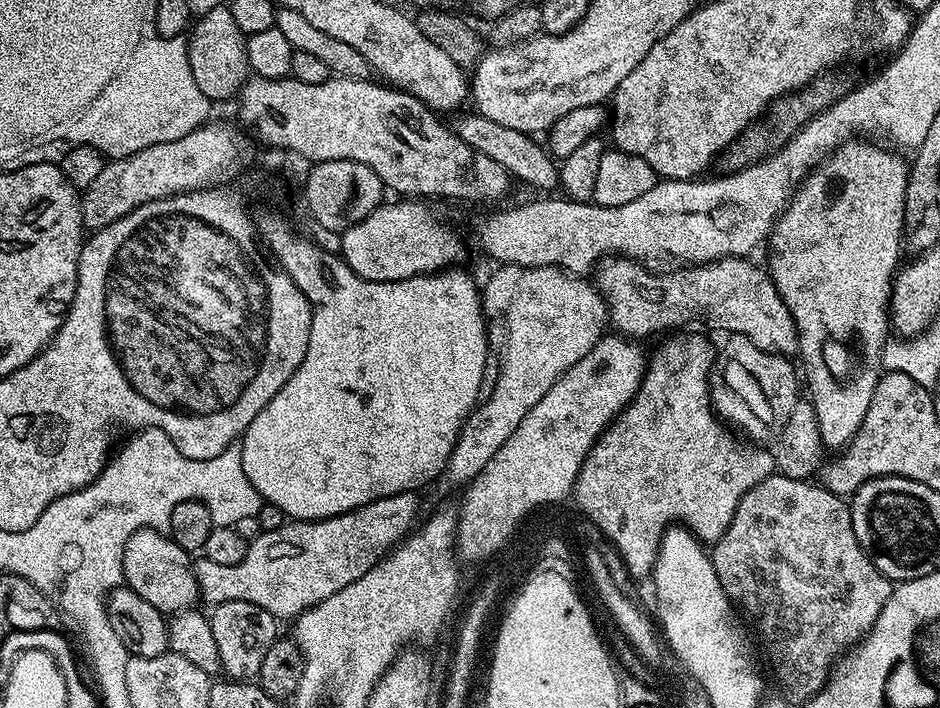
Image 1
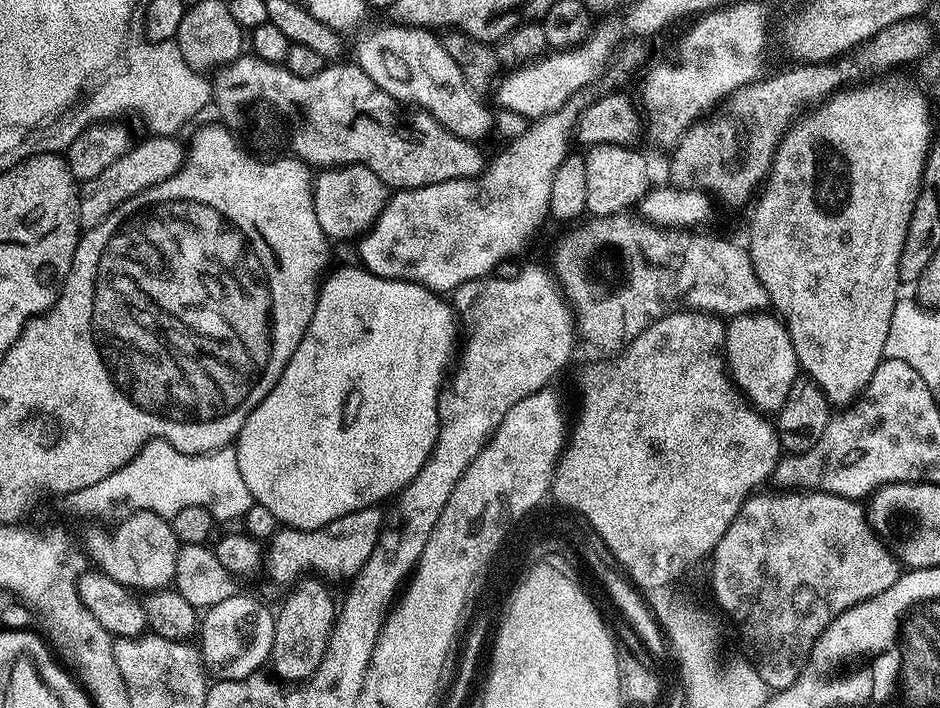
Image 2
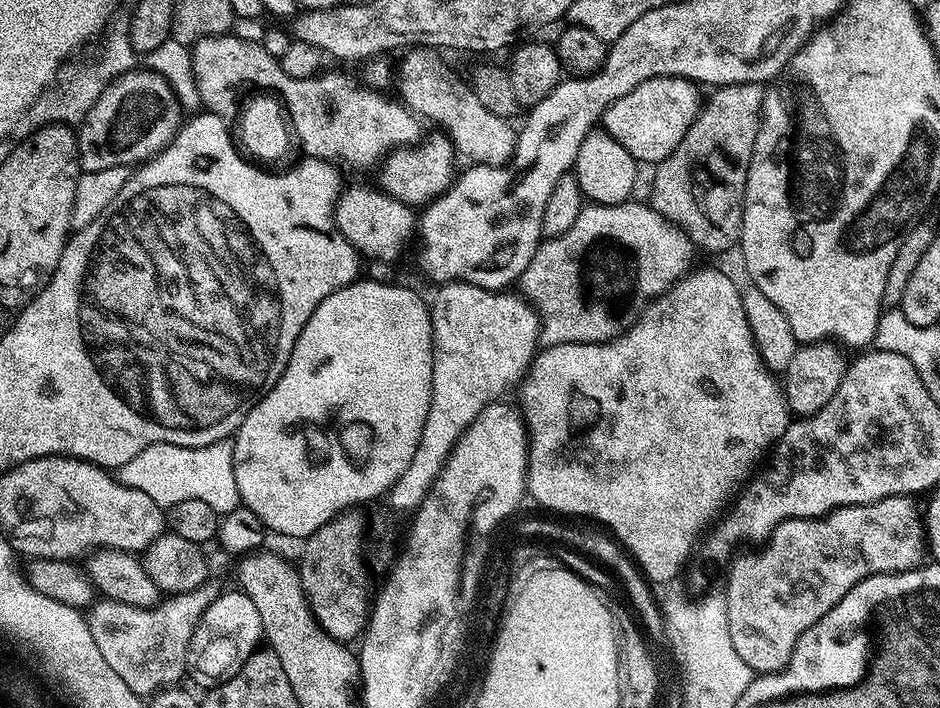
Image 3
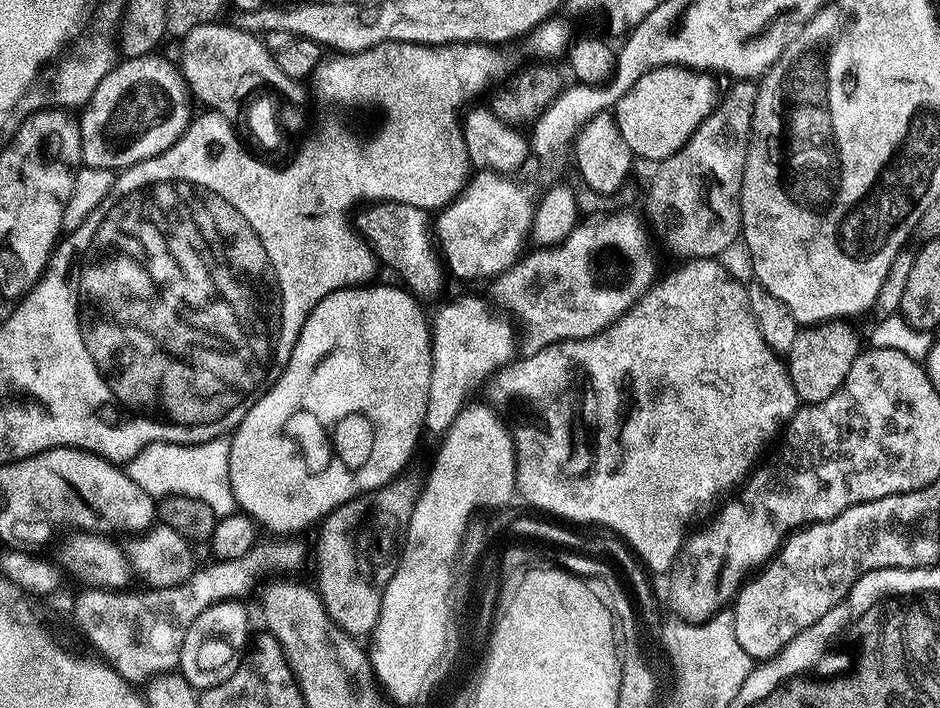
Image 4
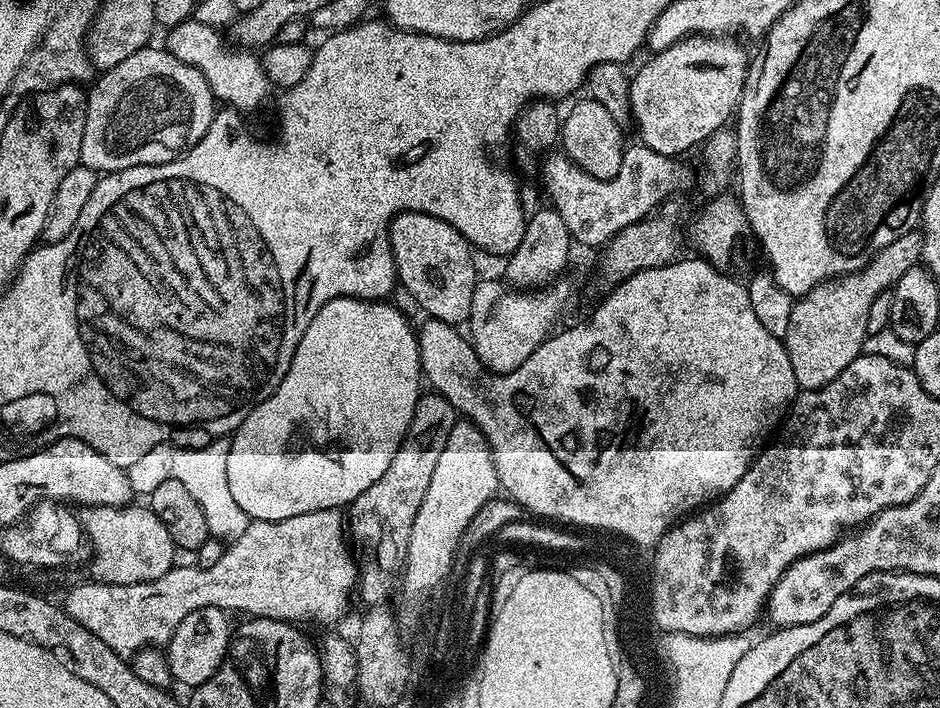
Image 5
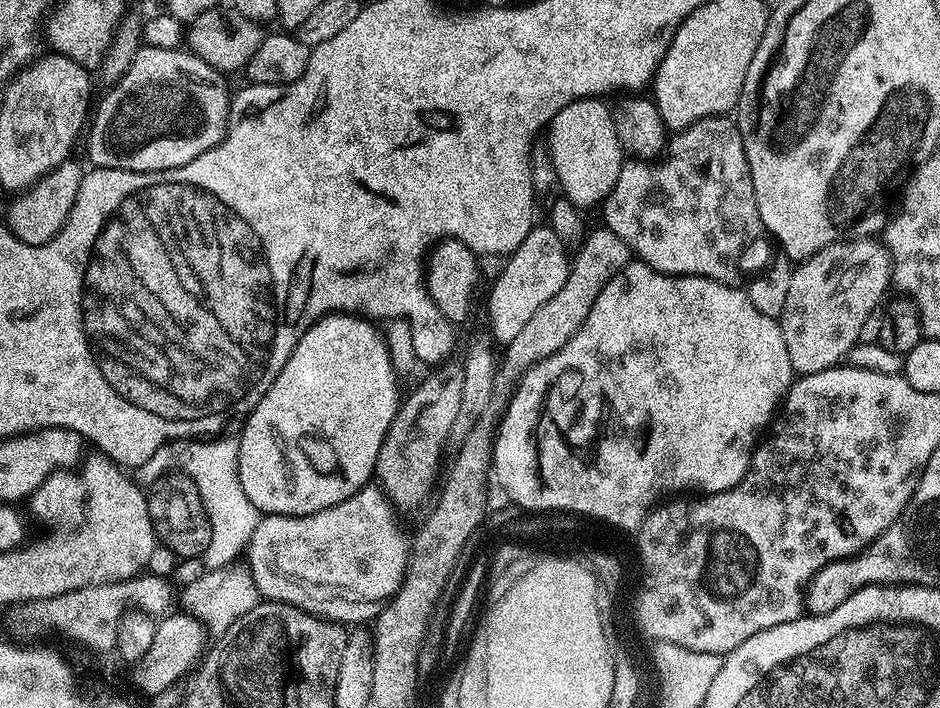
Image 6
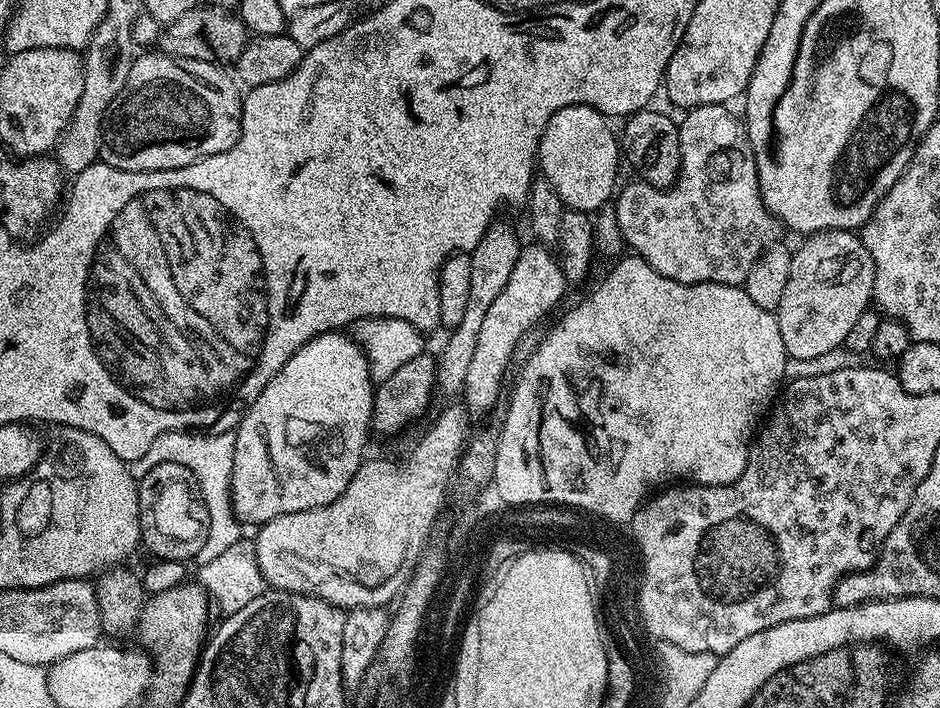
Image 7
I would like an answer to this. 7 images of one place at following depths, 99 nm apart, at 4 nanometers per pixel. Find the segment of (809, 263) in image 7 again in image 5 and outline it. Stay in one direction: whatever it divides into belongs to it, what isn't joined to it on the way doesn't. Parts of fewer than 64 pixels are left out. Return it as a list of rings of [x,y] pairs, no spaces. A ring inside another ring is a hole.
[[[919,231],[907,232],[874,256],[862,270],[837,276],[835,280],[825,280],[793,303],[790,330],[786,330],[782,339],[790,366],[794,366],[794,378],[801,389],[821,388],[834,382],[854,358],[862,355],[864,340],[868,337],[866,314],[870,314],[874,298],[891,290],[906,270],[921,263],[923,245],[924,238]]]

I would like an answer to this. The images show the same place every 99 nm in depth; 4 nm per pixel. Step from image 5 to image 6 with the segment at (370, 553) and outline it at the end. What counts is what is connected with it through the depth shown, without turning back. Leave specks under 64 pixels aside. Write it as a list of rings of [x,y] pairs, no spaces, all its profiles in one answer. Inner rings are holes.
[[[459,363],[451,364],[429,371],[432,373],[403,397],[382,450],[378,450],[374,476],[377,481],[380,479],[379,487],[395,507],[418,507],[431,494],[432,483],[440,472],[440,455],[452,440],[452,427],[462,406],[464,370]]]

